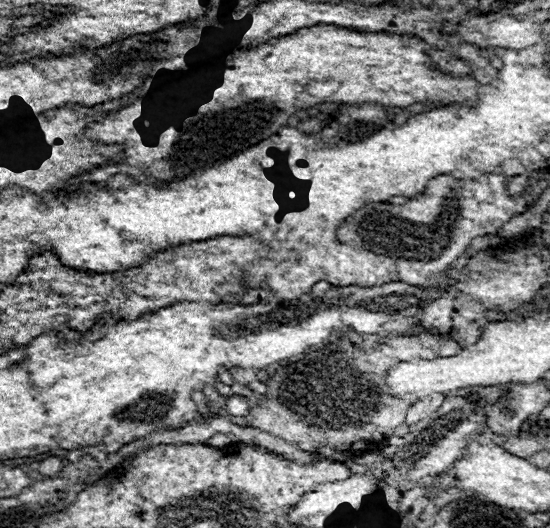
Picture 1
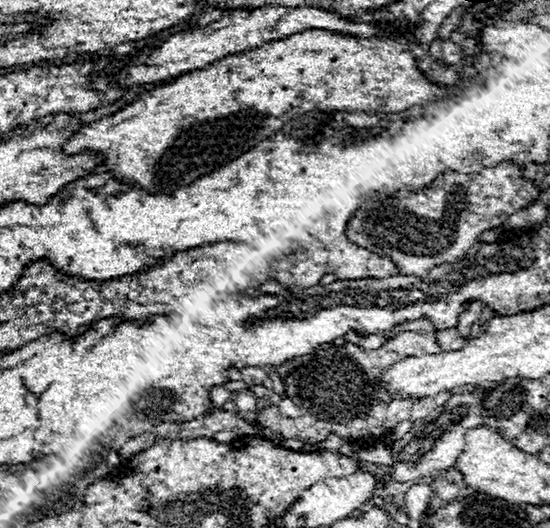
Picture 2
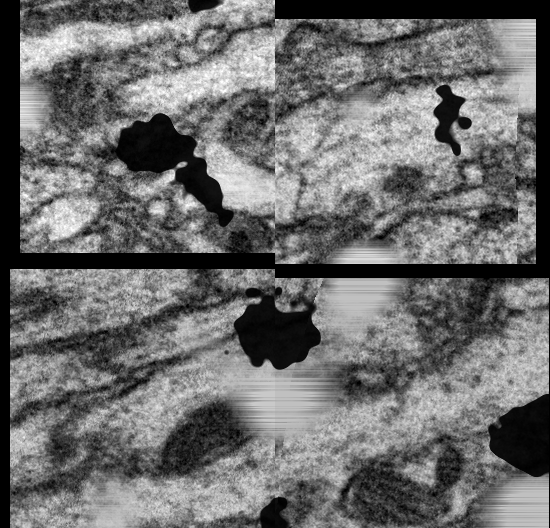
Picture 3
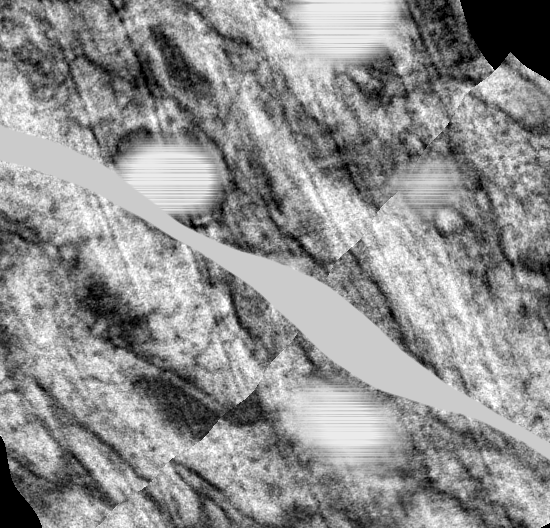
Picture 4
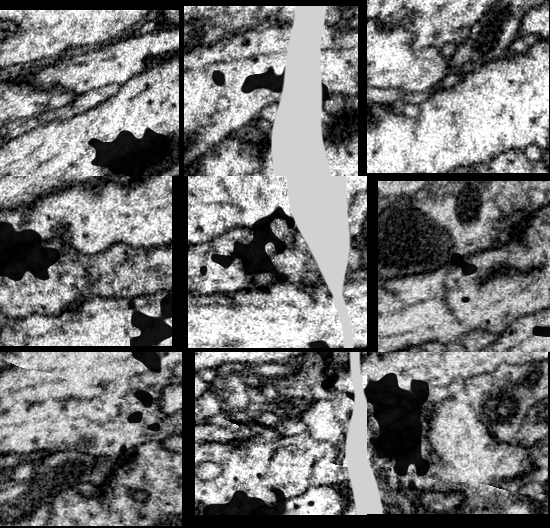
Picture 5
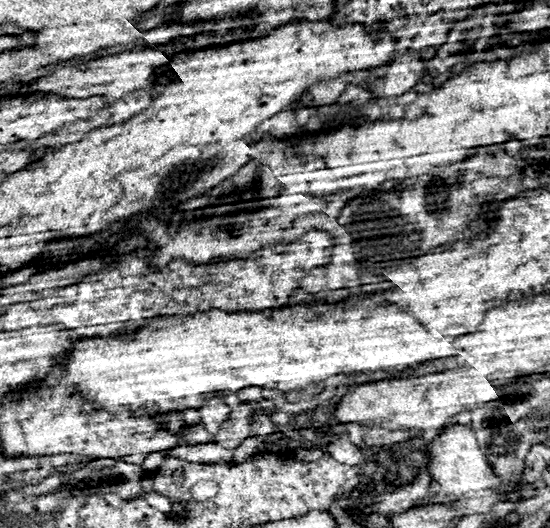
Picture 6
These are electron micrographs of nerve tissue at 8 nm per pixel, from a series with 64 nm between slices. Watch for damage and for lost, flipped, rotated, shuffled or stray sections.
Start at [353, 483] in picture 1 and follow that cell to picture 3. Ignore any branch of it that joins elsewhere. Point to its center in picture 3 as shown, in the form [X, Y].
[67, 217]

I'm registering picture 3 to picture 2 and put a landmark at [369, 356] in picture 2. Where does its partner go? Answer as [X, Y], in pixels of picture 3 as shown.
[109, 70]

